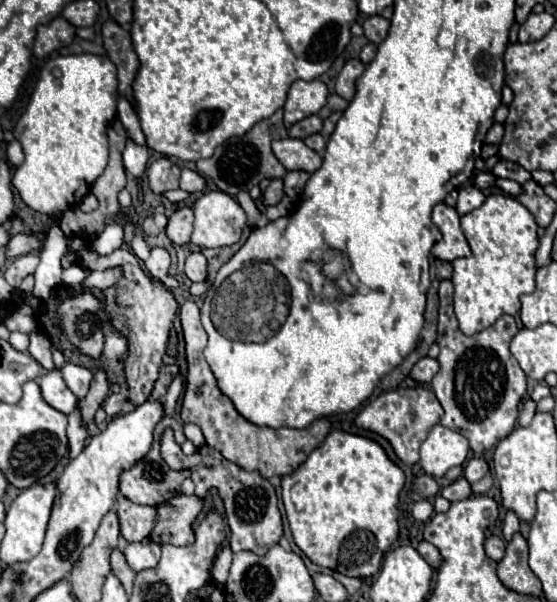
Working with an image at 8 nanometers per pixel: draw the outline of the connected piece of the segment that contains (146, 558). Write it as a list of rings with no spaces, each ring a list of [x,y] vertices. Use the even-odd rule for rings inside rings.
[[[128,543],[122,553],[132,571],[142,571],[158,563],[160,545],[158,543]]]

